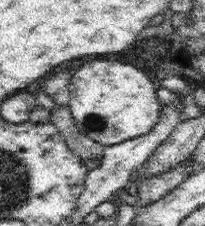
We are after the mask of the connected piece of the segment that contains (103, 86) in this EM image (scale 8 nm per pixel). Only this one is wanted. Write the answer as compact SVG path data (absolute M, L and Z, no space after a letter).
M94 59L73 71L69 81L69 108L76 128L103 146L149 133L160 118L160 104L152 79L131 63Z

